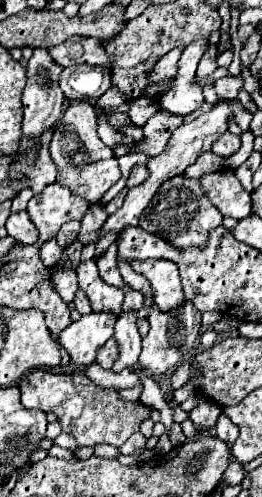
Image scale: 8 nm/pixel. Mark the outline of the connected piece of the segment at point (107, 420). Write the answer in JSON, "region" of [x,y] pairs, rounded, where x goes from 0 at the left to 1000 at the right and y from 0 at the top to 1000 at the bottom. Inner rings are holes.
{"region":[[[137,740],[130,748],[107,748],[69,781],[84,785],[84,813],[115,821],[122,817],[168,829],[206,829],[237,853],[237,865],[252,873],[275,873],[298,889],[298,897],[382,897],[382,893],[427,893],[458,901],[489,877],[527,869],[534,849],[565,841],[573,817],[550,817],[542,809],[481,809],[450,797],[435,781],[374,781],[359,777],[321,753],[198,753],[160,740]]]}

